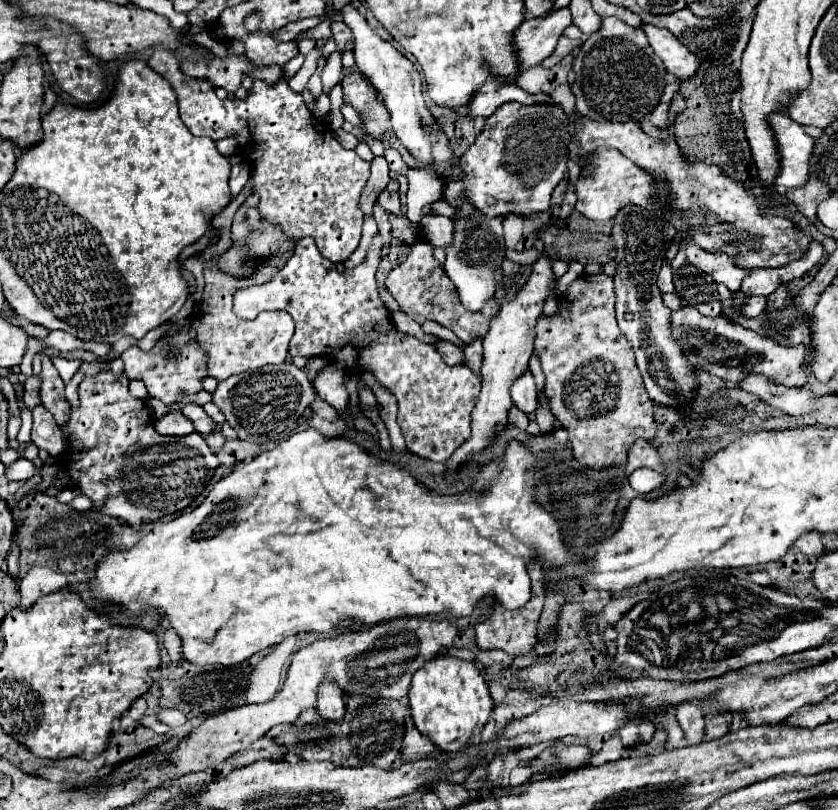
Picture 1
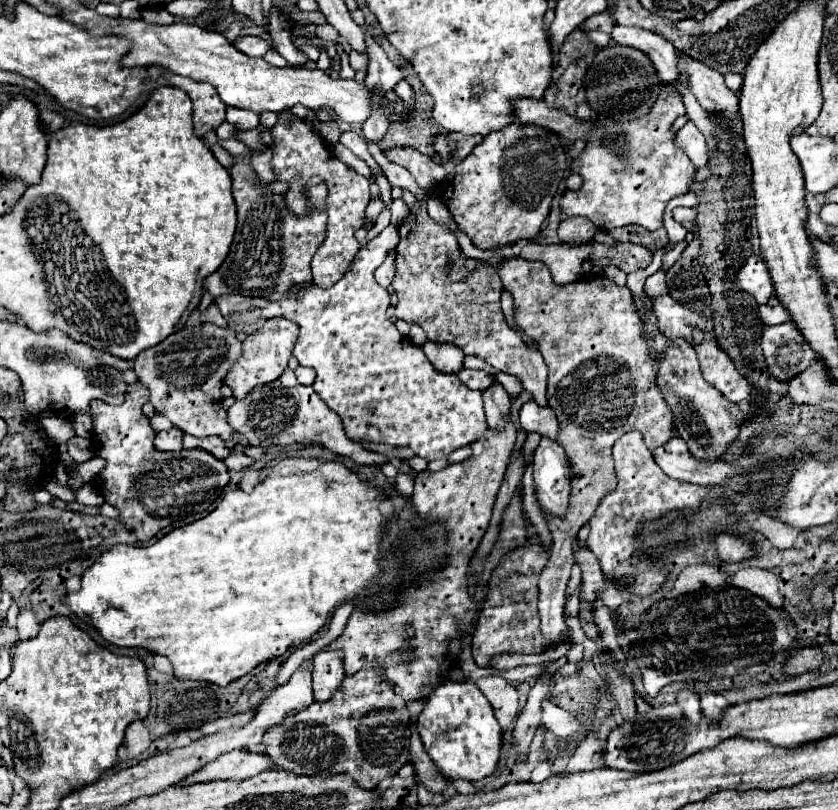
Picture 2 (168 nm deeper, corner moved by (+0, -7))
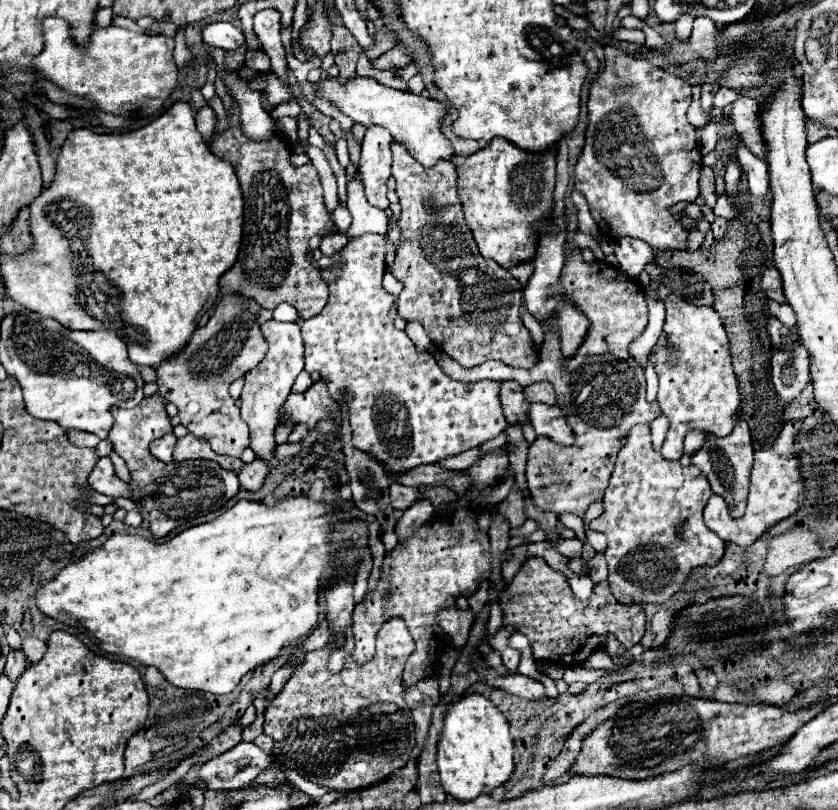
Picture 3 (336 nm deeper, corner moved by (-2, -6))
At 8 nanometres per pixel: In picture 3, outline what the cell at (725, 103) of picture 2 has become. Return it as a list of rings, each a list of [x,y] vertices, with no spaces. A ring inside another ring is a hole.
[[[738,94],[738,98],[730,104],[730,122],[734,124],[740,140],[760,158],[764,158],[764,146],[760,144],[760,120],[756,120],[756,112],[760,112],[758,102],[746,94]]]

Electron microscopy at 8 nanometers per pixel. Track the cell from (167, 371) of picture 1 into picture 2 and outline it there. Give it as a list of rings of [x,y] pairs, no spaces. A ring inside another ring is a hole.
[[[202,323],[198,327],[192,327],[192,329],[186,327],[186,329],[170,335],[162,343],[142,351],[134,359],[134,371],[140,379],[140,383],[144,387],[148,387],[150,401],[156,407],[156,411],[162,413],[164,417],[168,417],[178,429],[182,429],[184,433],[194,435],[194,437],[218,435],[224,441],[230,441],[232,435],[234,435],[234,429],[228,425],[226,409],[220,407],[220,403],[222,403],[220,387],[226,379],[226,373],[230,373],[234,361],[238,361],[240,355],[242,355],[242,343],[238,341],[234,329],[222,329],[214,323]]]

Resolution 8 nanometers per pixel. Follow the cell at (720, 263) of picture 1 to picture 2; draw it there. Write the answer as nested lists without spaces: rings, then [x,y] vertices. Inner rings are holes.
[[[752,255],[746,265],[736,273],[736,281],[744,291],[748,291],[752,297],[756,297],[758,303],[768,303],[774,295],[774,287],[768,275],[768,267],[762,257]]]

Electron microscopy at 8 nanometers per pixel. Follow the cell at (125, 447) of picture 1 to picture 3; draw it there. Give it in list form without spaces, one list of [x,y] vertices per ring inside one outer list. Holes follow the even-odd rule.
[[[154,394],[154,396],[146,396],[136,408],[132,410],[122,410],[122,408],[110,408],[112,416],[114,416],[114,424],[112,424],[112,430],[108,434],[108,440],[112,442],[114,446],[114,452],[118,452],[128,470],[130,470],[130,490],[132,490],[132,496],[130,500],[136,504],[136,510],[142,514],[144,522],[148,524],[148,530],[152,532],[154,538],[164,538],[168,532],[172,532],[174,528],[180,528],[184,522],[188,522],[190,518],[196,518],[196,516],[202,516],[202,514],[208,514],[208,512],[214,512],[216,508],[220,508],[226,500],[230,500],[240,484],[238,484],[238,476],[236,472],[232,470],[224,470],[220,464],[216,462],[200,462],[200,460],[186,460],[184,464],[180,462],[162,462],[162,460],[156,460],[150,456],[150,442],[154,442],[158,436],[164,436],[172,430],[172,424],[170,424],[170,418],[164,410],[164,400],[160,394]]]

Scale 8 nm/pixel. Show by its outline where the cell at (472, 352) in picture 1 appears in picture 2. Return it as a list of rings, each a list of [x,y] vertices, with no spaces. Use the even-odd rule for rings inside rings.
[[[494,383],[490,389],[486,389],[482,393],[484,397],[484,409],[486,409],[486,417],[488,417],[488,425],[498,431],[502,429],[502,421],[506,421],[508,413],[510,413],[510,397],[504,391],[504,387],[500,383]]]

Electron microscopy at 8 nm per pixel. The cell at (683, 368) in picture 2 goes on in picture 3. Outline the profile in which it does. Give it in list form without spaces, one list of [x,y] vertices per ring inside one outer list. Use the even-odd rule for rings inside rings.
[[[740,416],[738,422],[734,422],[734,430],[728,436],[714,436],[708,434],[706,442],[700,450],[692,454],[692,464],[700,468],[700,472],[708,478],[714,494],[720,494],[728,506],[732,506],[732,516],[738,518],[744,514],[746,508],[746,496],[748,496],[748,472],[752,470],[752,460],[754,460],[754,448],[752,448],[752,438],[746,420]]]

